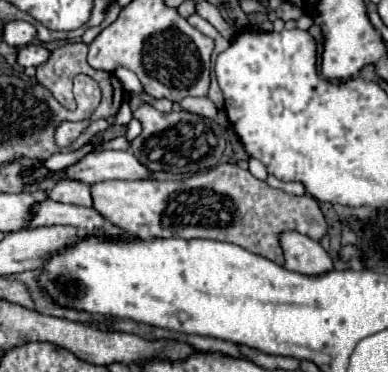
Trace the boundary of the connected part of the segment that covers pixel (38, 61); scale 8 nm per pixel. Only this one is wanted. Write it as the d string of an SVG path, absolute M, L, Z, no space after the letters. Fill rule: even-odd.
M27 45L19 51L17 61L23 67L39 67L43 63L47 63L47 59L51 57L51 51L43 45Z

